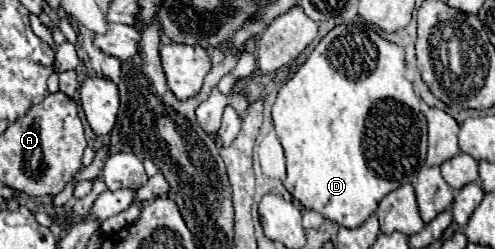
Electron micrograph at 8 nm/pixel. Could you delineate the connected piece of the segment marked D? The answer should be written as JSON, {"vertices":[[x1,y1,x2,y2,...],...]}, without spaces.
{"vertices":[[366,23,338,25,316,45,316,49,310,53,306,63,302,67,298,67,298,71,280,87,276,103,272,107,272,119,274,119,276,135,284,147,284,153,286,153,288,177,284,179,284,187,288,189,288,193,296,201,302,203,302,207,318,211,326,219,330,219,342,227,356,229,376,211,376,207,384,195,388,195,390,191,398,189,404,183,410,183,412,175,424,167,424,161,426,161,426,117,420,111,420,101,412,91,412,83,404,77,404,69,406,69,404,49,382,39,370,25,366,25]]}

